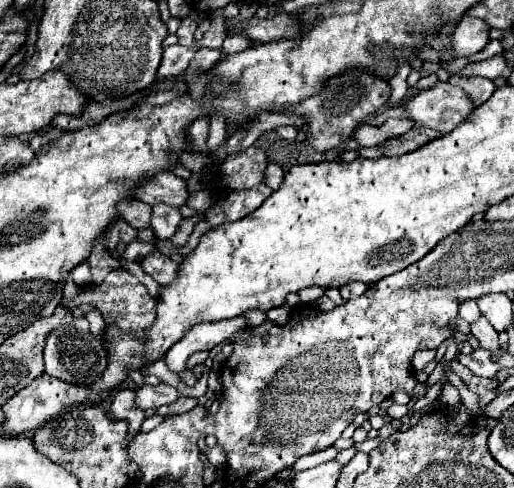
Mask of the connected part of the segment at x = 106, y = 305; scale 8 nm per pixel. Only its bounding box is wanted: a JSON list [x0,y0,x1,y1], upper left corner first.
[61,267,157,337]

